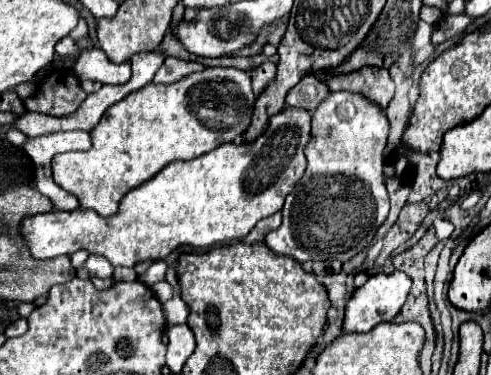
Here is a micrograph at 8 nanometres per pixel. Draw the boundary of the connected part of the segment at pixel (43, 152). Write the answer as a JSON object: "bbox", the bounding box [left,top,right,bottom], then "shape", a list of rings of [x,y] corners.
{"bbox":[23,132,91,208],"shape":[[[51,132],[45,136],[27,138],[23,144],[25,154],[35,166],[35,184],[37,190],[53,202],[53,208],[79,208],[79,202],[73,194],[59,188],[51,178],[51,158],[69,150],[87,150],[91,146],[89,132]]]}

